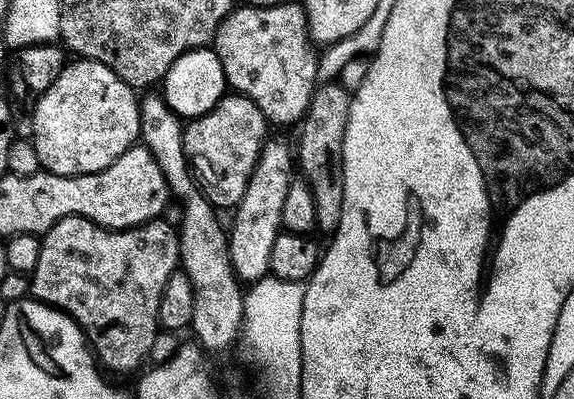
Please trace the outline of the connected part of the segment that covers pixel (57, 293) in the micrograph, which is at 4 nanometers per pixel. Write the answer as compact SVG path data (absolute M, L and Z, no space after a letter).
M73 214L41 235L41 240L40 260L28 278L29 293L38 301L64 311L82 329L103 371L111 375L132 373L153 352L154 341L160 335L160 296L164 296L168 276L180 266L177 229L166 220L155 220L127 230L109 230Z

